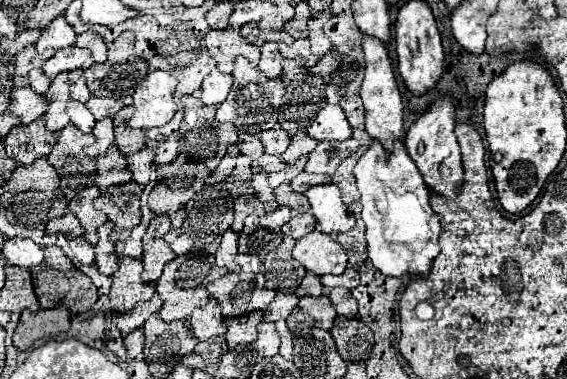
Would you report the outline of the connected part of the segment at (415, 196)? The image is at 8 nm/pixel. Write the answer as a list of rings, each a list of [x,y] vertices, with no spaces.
[[[373,141],[373,145],[355,165],[355,177],[363,205],[361,215],[367,225],[367,255],[369,261],[389,277],[427,275],[431,263],[441,251],[437,243],[441,225],[439,217],[429,205],[429,189],[405,151],[405,145],[397,143],[387,157],[387,151],[377,141]]]

